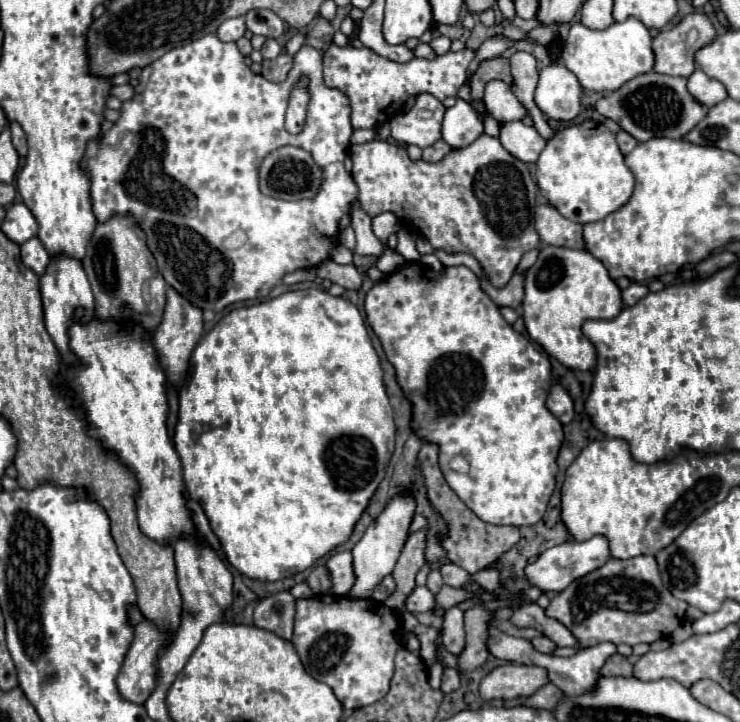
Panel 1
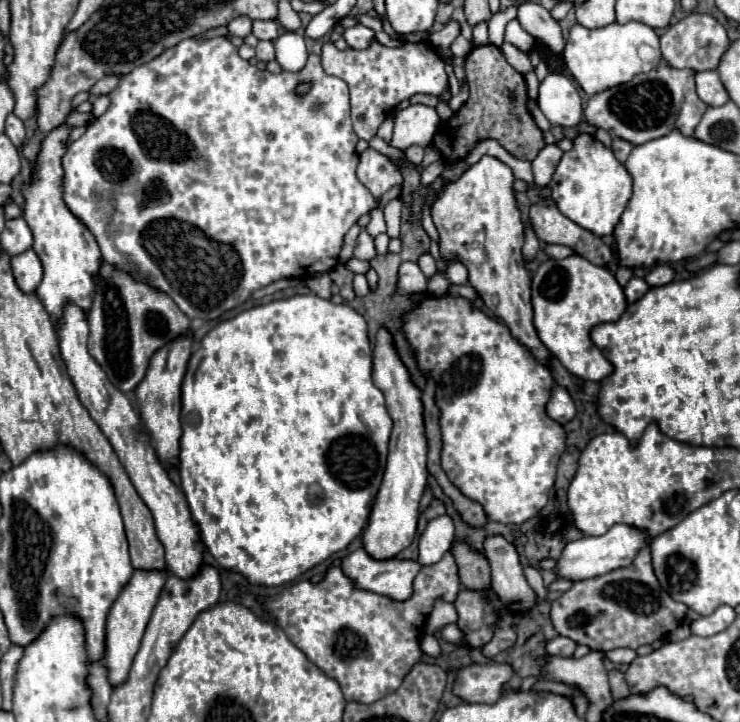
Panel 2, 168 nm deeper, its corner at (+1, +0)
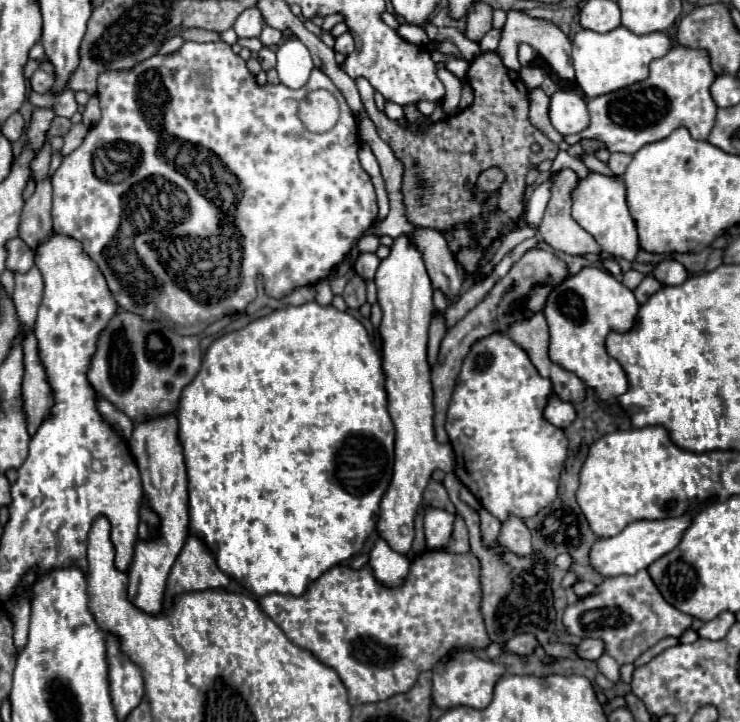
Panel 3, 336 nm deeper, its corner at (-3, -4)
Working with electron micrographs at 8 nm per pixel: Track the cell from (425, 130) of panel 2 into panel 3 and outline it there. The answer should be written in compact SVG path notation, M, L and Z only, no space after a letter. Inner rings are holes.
M385 100L385 114L391 118L391 120L397 120L401 124L405 124L405 116L403 116L403 108L395 102L387 102Z

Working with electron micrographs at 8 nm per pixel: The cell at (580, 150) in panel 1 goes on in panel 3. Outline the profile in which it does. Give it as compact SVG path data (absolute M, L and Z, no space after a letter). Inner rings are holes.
M591 172L585 180L581 180L579 186L573 190L573 218L575 222L579 222L581 228L585 228L599 242L599 246L607 254L629 262L635 260L639 252L637 228L635 228L635 220L627 210L625 184L621 178L615 178L615 176L609 178L609 176Z

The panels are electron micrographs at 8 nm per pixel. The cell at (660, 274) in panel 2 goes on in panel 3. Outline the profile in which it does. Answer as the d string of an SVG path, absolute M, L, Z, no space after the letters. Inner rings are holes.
M665 260L665 262L659 262L659 264L655 266L653 276L655 276L661 284L665 284L665 286L675 286L675 284L685 282L689 274L687 274L687 270L685 270L683 264L679 264L679 262L675 262L675 260Z

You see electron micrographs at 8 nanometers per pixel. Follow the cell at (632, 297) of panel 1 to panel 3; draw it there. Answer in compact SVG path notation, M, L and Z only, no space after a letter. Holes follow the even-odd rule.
M645 276L645 278L643 278L643 282L633 290L633 294L635 294L637 302L639 302L639 304L643 304L643 302L647 302L647 298L649 298L651 294L655 294L661 286L663 286L663 284L661 284L659 280L655 280L653 276Z

